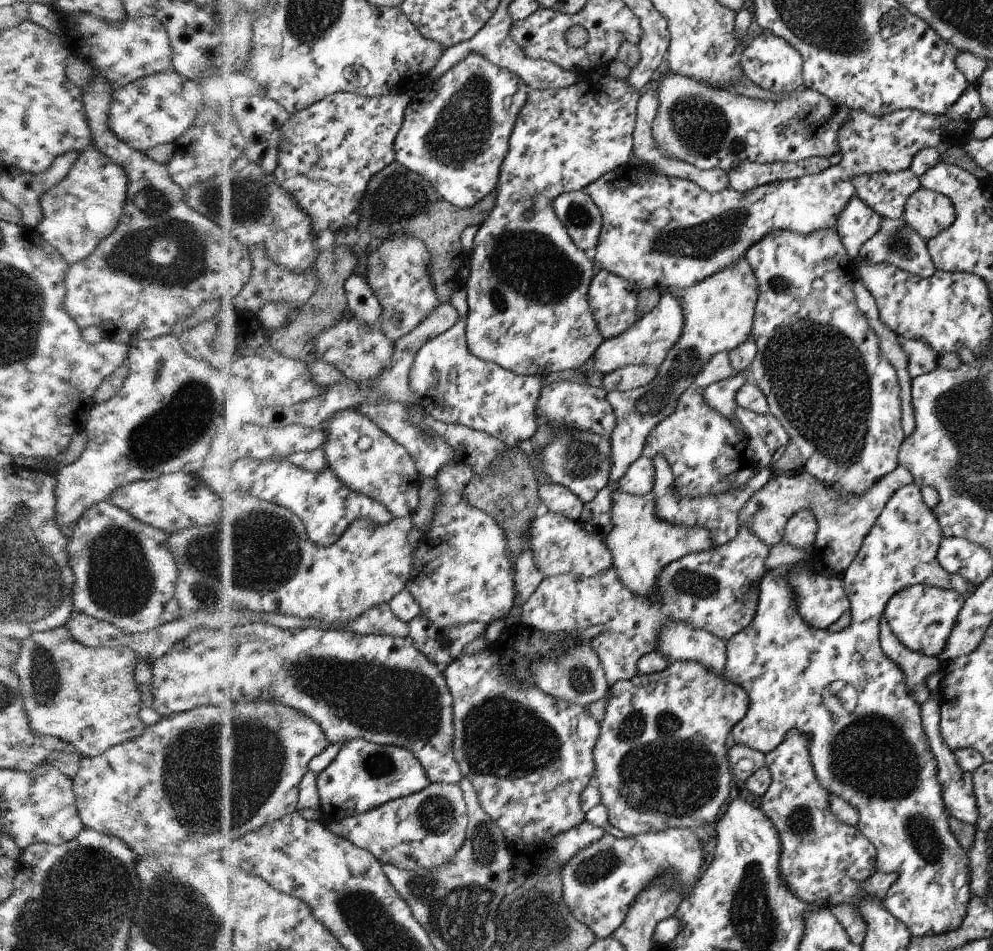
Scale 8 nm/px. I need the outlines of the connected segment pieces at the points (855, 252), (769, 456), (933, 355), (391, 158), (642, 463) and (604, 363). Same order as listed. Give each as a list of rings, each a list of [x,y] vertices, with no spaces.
[[[856,195],[850,198],[846,209],[838,216],[837,233],[841,237],[850,258],[855,260],[860,254],[860,247],[869,241],[882,227],[882,216],[873,208],[866,206]]]
[[[738,407],[734,412],[745,433],[750,438],[750,446],[756,454],[760,467],[772,470],[790,442],[789,433],[773,414],[756,414]]]
[[[900,337],[899,339],[904,352],[908,354],[909,374],[912,379],[916,376],[932,373],[940,366],[938,352],[932,346],[928,346],[926,342],[914,340],[914,338]]]
[[[339,92],[325,98],[322,102],[314,104],[310,108],[303,110],[302,112],[297,112],[295,115],[290,118],[289,122],[286,122],[282,126],[282,140],[280,140],[280,166],[276,170],[276,180],[296,196],[298,204],[314,218],[314,230],[319,236],[320,232],[324,230],[329,230],[334,236],[346,228],[356,228],[359,230],[360,222],[362,222],[362,202],[366,198],[366,192],[368,192],[370,182],[373,181],[373,178],[380,174],[385,168],[389,168],[391,164],[395,164],[397,161],[396,156],[396,142],[398,134],[401,133],[402,127],[406,120],[406,114],[408,112],[410,103],[412,102],[412,95],[404,94],[395,94],[395,95],[386,95],[383,97],[367,97],[358,93],[351,92]]]
[[[643,454],[637,461],[633,462],[628,472],[616,482],[614,488],[620,492],[628,492],[638,496],[648,496],[656,484],[656,468],[653,466],[653,459]]]
[[[662,292],[658,306],[645,313],[636,324],[620,336],[605,340],[592,356],[592,365],[603,375],[630,365],[648,365],[656,369],[677,345],[684,329],[684,307],[670,292]]]

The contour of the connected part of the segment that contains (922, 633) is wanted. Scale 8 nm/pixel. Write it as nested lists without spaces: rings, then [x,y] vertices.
[[[917,584],[894,594],[892,600],[886,605],[884,617],[890,630],[906,648],[926,656],[940,656],[966,600],[967,596],[958,594],[955,590]]]

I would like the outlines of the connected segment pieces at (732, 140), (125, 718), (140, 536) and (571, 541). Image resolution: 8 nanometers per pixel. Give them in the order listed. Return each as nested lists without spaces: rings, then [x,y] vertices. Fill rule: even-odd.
[[[670,72],[659,75],[660,85],[658,91],[658,112],[656,118],[652,124],[652,136],[658,145],[658,148],[670,158],[676,158],[676,160],[682,160],[682,162],[688,162],[692,166],[696,166],[698,170],[710,170],[710,169],[722,169],[723,171],[729,171],[730,169],[736,169],[742,162],[750,161],[755,163],[773,163],[773,162],[796,162],[802,159],[808,159],[810,157],[824,157],[830,158],[832,154],[836,152],[840,153],[841,148],[838,146],[838,130],[848,122],[848,108],[844,105],[833,105],[831,100],[816,92],[815,90],[795,90],[786,95],[784,100],[780,102],[774,102],[774,100],[766,99],[753,99],[735,93],[734,91],[725,90],[723,87],[710,88],[706,82],[702,80],[694,80],[694,78],[688,78],[688,76],[682,76],[682,74],[676,74],[676,72]]]
[[[65,626],[34,633],[19,640],[20,656],[12,669],[18,675],[24,698],[24,710],[30,720],[30,732],[34,736],[56,736],[66,741],[82,757],[96,757],[110,747],[130,742],[146,730],[144,722],[138,718],[143,707],[140,691],[136,690],[134,673],[138,664],[138,652],[128,646],[89,647],[78,642]]]
[[[106,500],[88,508],[74,522],[68,550],[75,576],[74,611],[116,625],[125,633],[148,632],[181,617],[182,608],[174,596],[179,572],[164,530],[130,516]]]
[[[541,509],[530,523],[529,537],[536,566],[544,578],[570,573],[592,578],[613,568],[613,553],[604,539],[590,534],[577,521],[563,514]]]

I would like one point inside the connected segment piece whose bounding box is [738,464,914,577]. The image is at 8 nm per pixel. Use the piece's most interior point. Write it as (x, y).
(844, 520)

